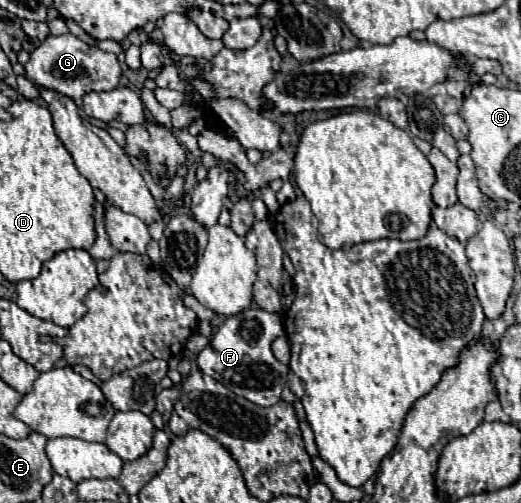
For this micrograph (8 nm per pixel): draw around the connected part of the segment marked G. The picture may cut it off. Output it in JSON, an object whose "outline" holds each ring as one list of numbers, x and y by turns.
{"outline":[[71,33,53,37,49,35,33,53,25,65,27,77,39,87,53,89,71,99,81,99,89,91,113,91,121,81,121,63,115,53,101,51,99,47,89,47]]}

